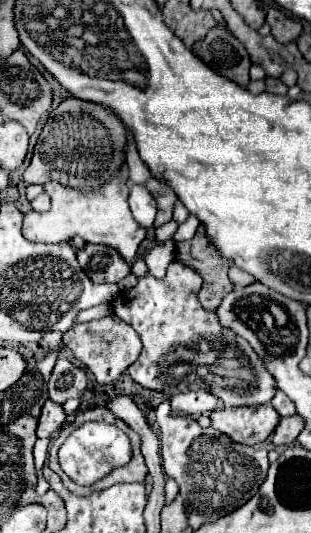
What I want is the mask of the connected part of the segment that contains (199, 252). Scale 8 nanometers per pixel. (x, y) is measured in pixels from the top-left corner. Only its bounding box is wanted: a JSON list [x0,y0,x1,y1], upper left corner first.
[176,228,234,310]

